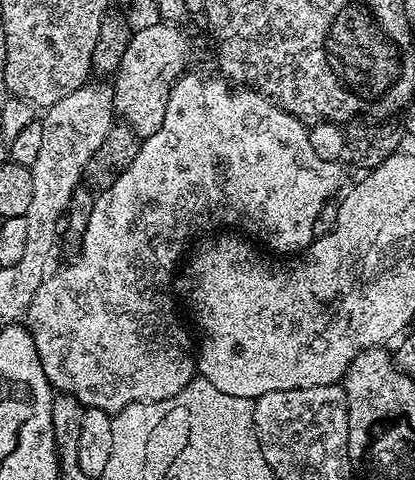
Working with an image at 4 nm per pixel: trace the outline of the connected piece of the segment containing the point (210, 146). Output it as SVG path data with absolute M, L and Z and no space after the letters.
M189 70L173 83L173 89L170 90L167 98L167 110L163 114L163 126L159 126L155 134L144 137L140 141L131 166L127 166L127 170L119 174L117 181L110 188L102 188L96 193L93 209L87 218L85 233L79 238L81 253L70 264L57 269L54 267L46 275L45 280L35 290L33 300L23 317L31 338L35 342L35 350L39 350L39 362L43 362L43 374L47 374L50 384L58 393L73 396L85 408L116 414L122 412L128 404L171 398L194 380L197 361L194 349L189 349L189 332L181 325L180 318L173 313L175 273L190 247L189 239L192 236L200 237L202 234L212 233L214 230L240 230L245 234L254 232L262 240L260 243L266 249L270 248L268 249L270 253L300 254L304 252L315 239L313 227L315 218L319 218L319 210L323 210L323 206L330 203L342 191L340 168L342 165L338 161L324 161L315 154L314 147L311 146L309 131L310 129L302 121L289 112L284 112L268 96L262 96L260 92L251 88L234 86L220 75L200 76L199 73Z

